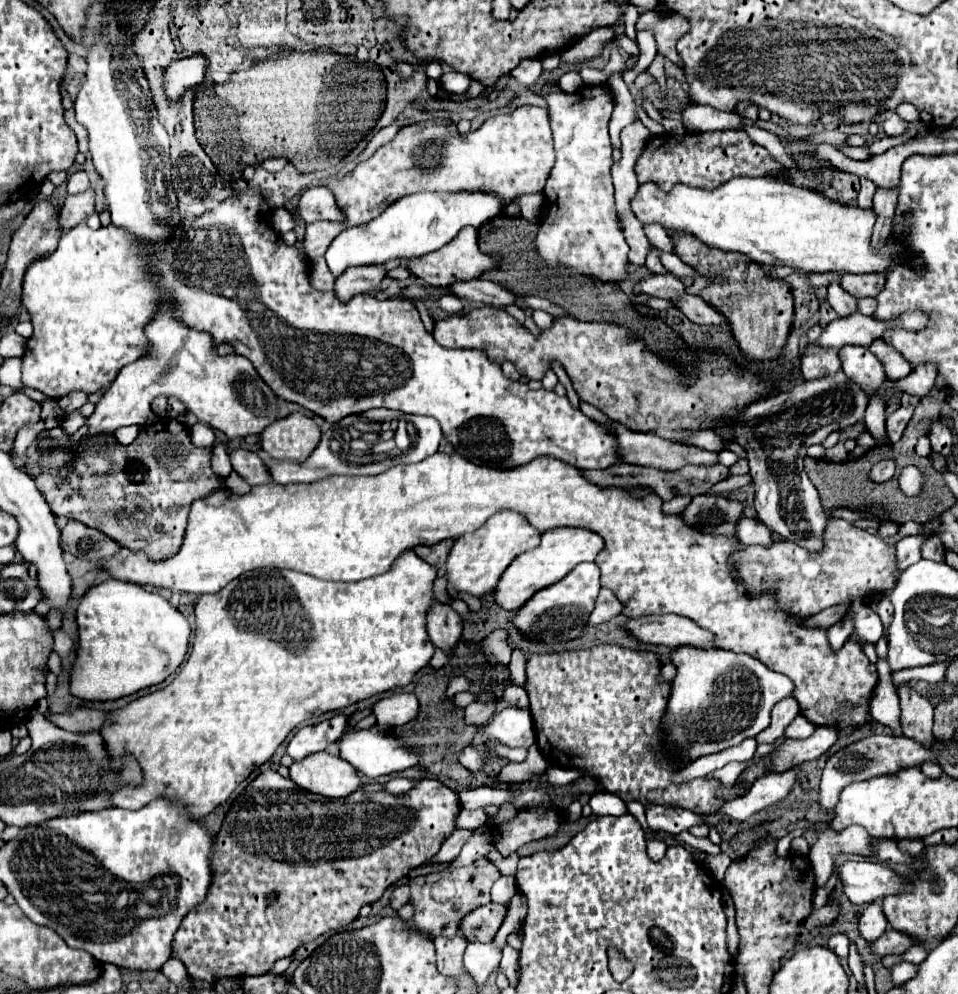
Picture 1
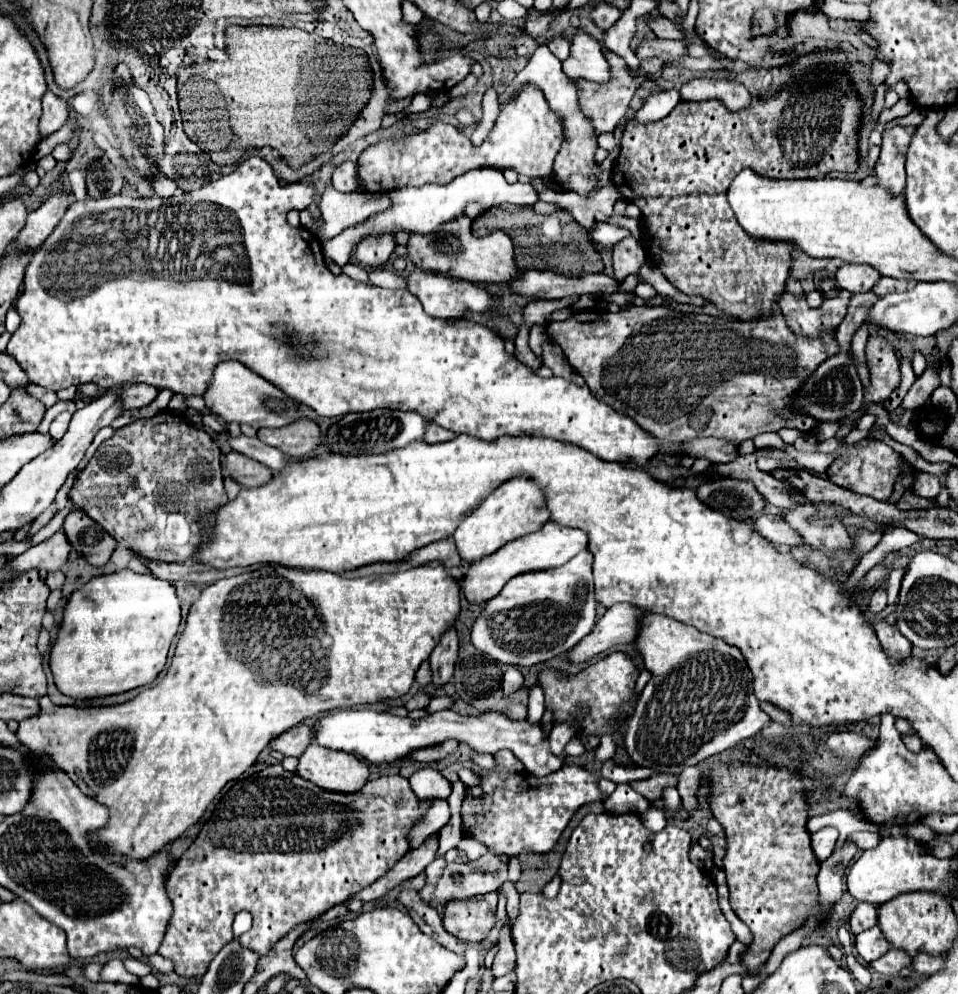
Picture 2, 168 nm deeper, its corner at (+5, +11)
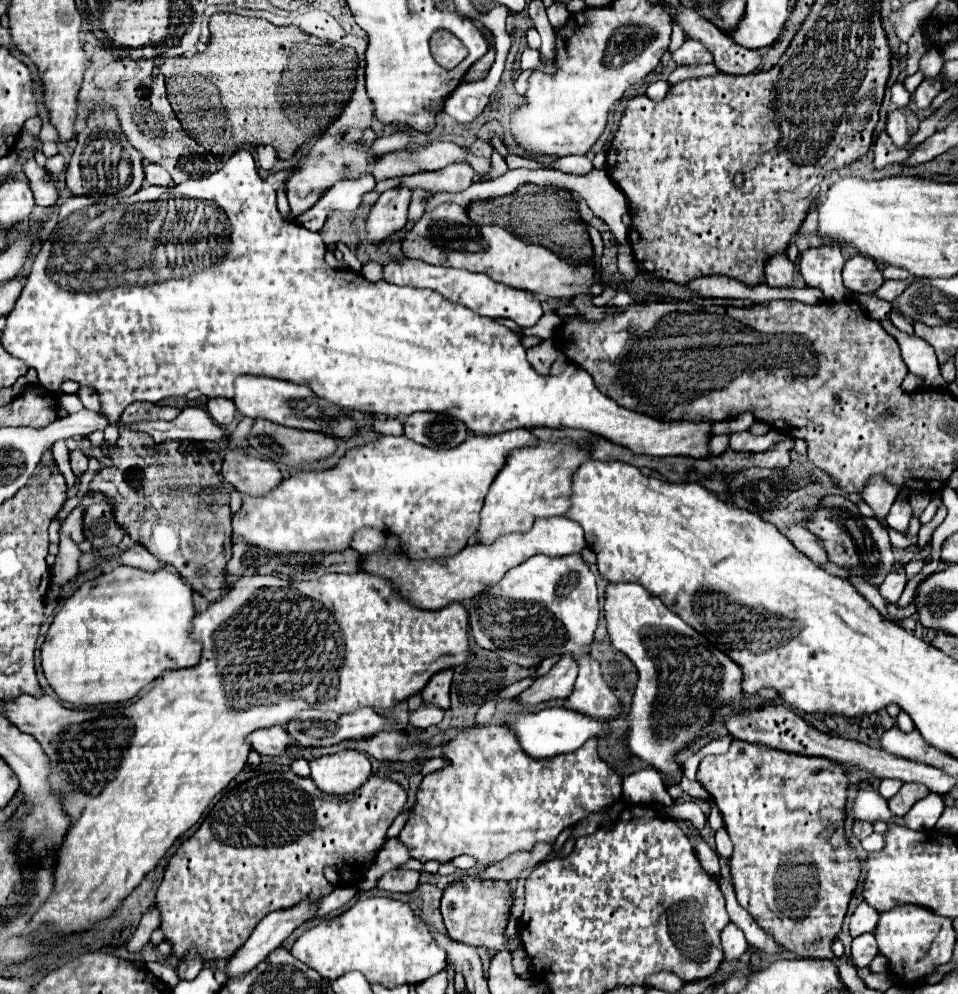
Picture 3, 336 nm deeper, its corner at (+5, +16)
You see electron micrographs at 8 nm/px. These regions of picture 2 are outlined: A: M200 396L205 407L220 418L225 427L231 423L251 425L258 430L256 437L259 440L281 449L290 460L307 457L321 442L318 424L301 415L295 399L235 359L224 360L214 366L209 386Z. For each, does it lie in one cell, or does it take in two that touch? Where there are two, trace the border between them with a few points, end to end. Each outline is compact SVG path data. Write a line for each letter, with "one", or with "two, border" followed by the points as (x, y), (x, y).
A: two, border (302, 416), (282, 426), (262, 426), (258, 430)

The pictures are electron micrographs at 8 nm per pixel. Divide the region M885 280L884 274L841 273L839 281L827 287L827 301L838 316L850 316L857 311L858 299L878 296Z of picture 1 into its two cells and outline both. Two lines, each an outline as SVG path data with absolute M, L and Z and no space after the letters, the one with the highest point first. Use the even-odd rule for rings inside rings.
M841 273L839 284L845 292L856 299L876 297L884 289L886 275L884 274L849 274Z
M834 281L827 289L827 301L838 316L847 317L857 311L858 299L845 292L839 281Z

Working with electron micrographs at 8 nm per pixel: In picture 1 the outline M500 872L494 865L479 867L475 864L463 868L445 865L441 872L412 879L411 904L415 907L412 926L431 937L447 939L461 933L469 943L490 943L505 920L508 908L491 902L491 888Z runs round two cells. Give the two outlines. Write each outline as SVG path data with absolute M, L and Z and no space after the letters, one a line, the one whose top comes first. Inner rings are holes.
M475 864L463 868L445 865L441 872L431 873L412 879L411 904L415 907L412 926L431 937L442 936L447 939L459 934L461 918L469 915L474 909L491 901L491 888L500 872L494 865L479 867Z
M489 902L485 906L474 909L469 915L461 918L459 933L469 943L490 943L505 920L508 908L503 904Z

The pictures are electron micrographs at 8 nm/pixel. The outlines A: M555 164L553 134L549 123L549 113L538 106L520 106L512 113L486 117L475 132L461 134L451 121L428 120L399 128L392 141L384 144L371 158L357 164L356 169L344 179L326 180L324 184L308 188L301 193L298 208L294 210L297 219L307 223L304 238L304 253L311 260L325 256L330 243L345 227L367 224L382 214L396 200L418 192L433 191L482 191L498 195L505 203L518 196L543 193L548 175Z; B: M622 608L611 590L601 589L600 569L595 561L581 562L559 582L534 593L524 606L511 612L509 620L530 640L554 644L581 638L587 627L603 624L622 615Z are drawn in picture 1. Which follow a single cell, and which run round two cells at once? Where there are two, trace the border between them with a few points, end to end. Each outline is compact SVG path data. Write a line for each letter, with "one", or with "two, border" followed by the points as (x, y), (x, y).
A: two, border (325, 183), (333, 194), (343, 219), (333, 221), (316, 220), (307, 224)
B: two, border (601, 589), (588, 616), (589, 625)

